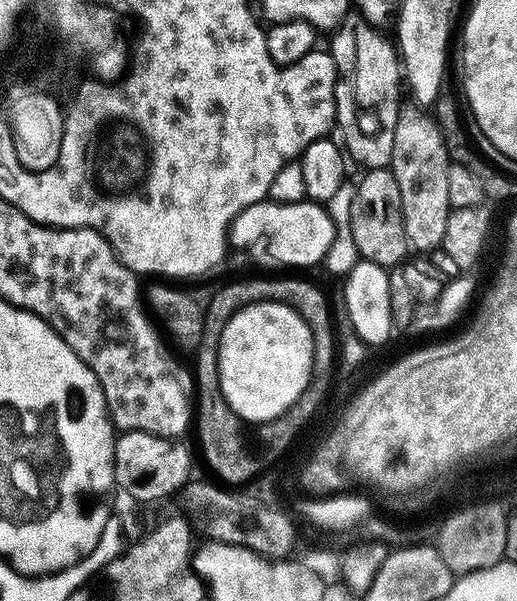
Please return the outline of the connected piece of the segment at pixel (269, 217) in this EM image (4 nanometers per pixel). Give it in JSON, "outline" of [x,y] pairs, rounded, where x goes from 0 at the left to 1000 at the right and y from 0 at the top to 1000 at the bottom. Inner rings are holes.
{"outline":[[[505,336],[472,346],[445,374],[445,406],[482,419],[503,439],[551,439],[551,448],[596,446],[632,428],[646,396],[646,369],[619,336],[530,339]]]}

